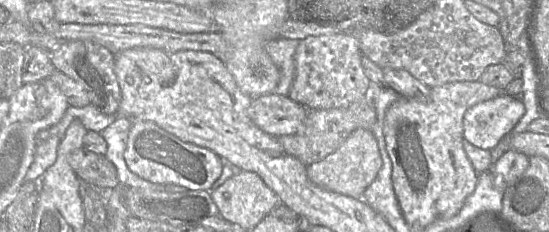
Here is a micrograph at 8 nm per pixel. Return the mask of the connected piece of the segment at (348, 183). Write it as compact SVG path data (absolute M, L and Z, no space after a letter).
M358 128L333 153L307 166L307 176L312 183L326 190L362 199L381 167L382 158L375 136L371 130Z

